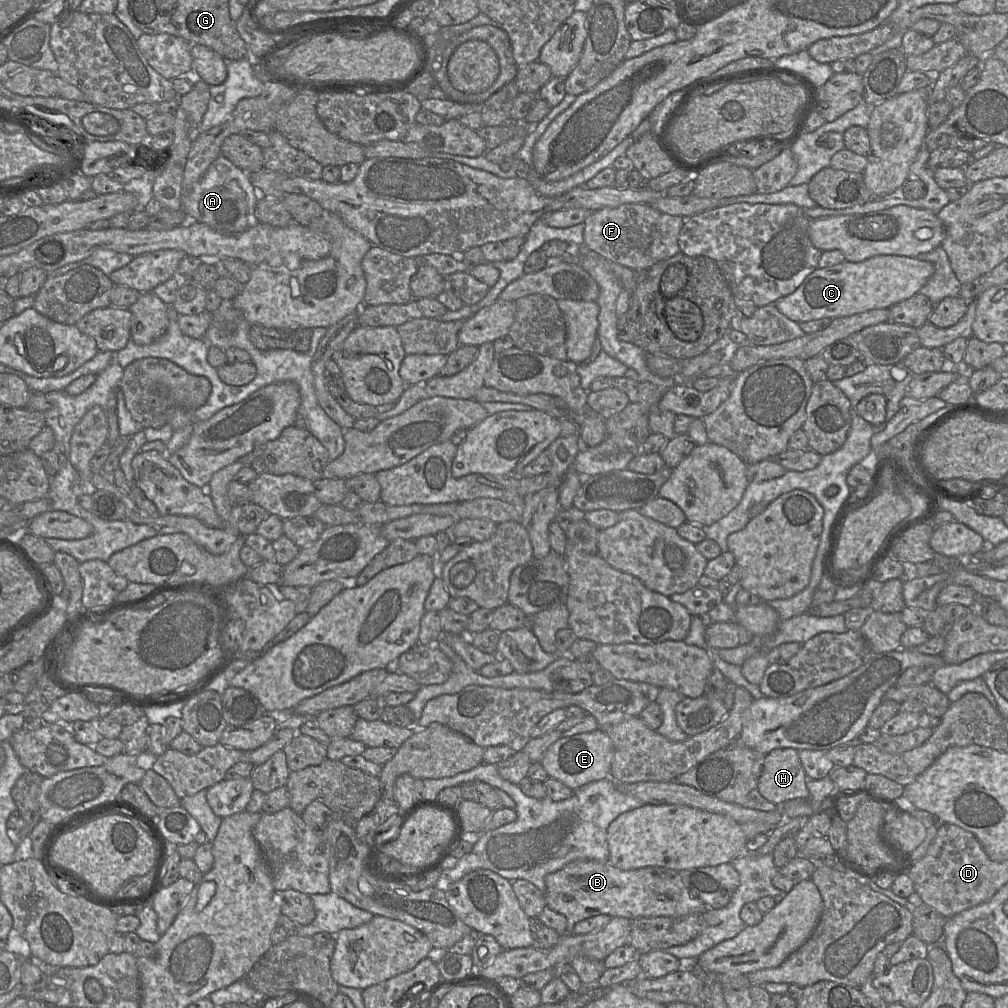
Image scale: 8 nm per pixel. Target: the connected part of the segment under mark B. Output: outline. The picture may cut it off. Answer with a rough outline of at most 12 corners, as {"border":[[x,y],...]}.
{"border":[[578,860],[546,875],[546,905],[601,914],[677,918],[711,909],[678,871]]}

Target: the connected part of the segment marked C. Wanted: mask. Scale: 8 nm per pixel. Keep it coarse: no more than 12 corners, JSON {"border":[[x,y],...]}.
{"border":[[878,255],[815,269],[774,305],[795,322],[889,309],[931,262]]}

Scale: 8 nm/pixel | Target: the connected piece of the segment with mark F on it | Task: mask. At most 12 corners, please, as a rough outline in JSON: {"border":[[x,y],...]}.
{"border":[[649,204],[591,211],[584,245],[643,273],[680,252],[685,219]]}

